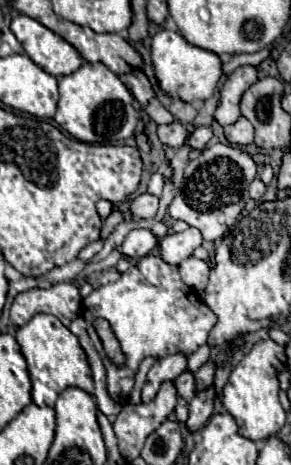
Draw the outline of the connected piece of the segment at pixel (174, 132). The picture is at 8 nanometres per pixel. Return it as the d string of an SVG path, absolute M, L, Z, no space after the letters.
M180 122L168 124L168 126L158 126L158 138L162 144L172 146L172 148L180 148L186 142L186 128Z

